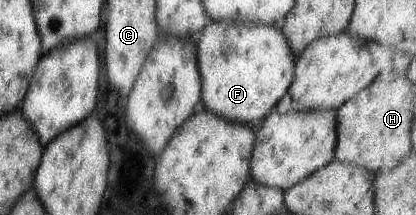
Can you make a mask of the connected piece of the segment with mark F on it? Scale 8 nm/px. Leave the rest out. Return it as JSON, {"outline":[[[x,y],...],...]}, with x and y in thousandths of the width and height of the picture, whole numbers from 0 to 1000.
{"outline":[[[505,93],[474,195],[481,493],[541,563],[618,591],[704,386],[709,302],[712,265],[671,116]]]}

